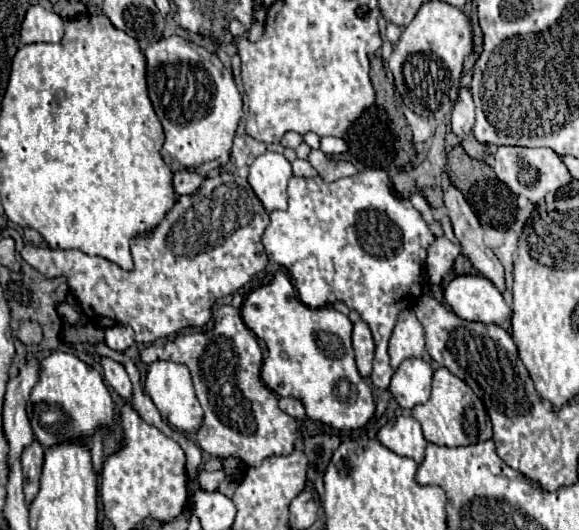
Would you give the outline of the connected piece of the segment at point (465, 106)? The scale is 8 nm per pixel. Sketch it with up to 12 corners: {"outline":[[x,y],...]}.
{"outline":[[468,88],[452,110],[452,132],[460,138],[472,132],[474,102]]}

